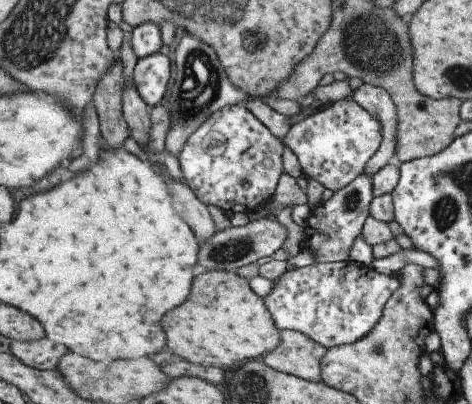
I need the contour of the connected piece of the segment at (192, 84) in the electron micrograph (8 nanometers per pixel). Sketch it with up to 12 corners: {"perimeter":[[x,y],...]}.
{"perimeter":[[184,34],[174,49],[165,149],[177,157],[210,114],[248,97],[217,55]]}

